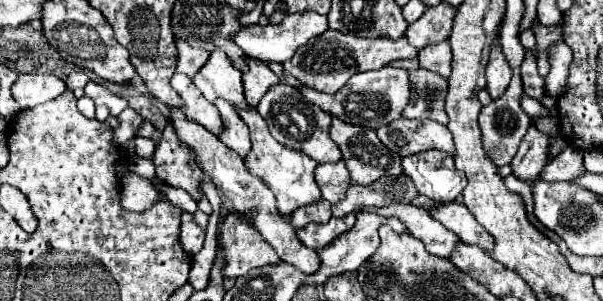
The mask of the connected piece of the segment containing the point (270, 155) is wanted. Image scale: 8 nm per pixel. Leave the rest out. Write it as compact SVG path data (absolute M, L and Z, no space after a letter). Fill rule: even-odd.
M239 110L237 114L249 126L251 142L253 142L253 150L251 150L249 158L245 158L245 166L249 168L249 172L253 176L261 178L275 192L279 214L281 216L289 216L291 212L295 212L301 206L319 202L321 200L321 190L319 190L319 186L315 182L317 162L311 156L307 156L305 152L301 152L301 150L291 150L291 148L279 144L271 136L271 132L267 128L267 122L255 110Z

